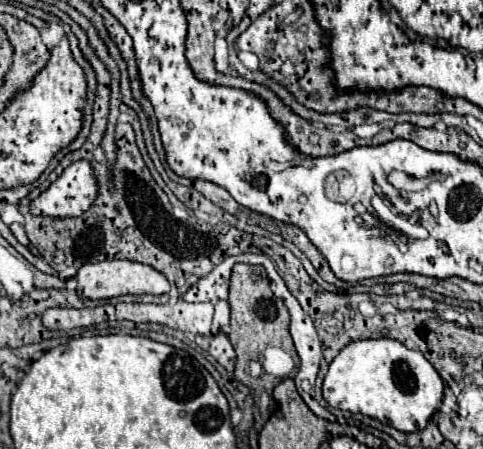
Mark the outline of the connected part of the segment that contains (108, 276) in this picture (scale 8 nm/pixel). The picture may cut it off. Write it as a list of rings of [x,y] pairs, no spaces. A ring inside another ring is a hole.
[[[106,259],[100,263],[84,263],[78,269],[76,279],[78,279],[78,295],[82,299],[110,299],[110,297],[128,295],[128,293],[130,295],[144,295],[144,293],[162,295],[170,291],[170,283],[160,271],[156,271],[150,265],[128,261],[128,259]]]

